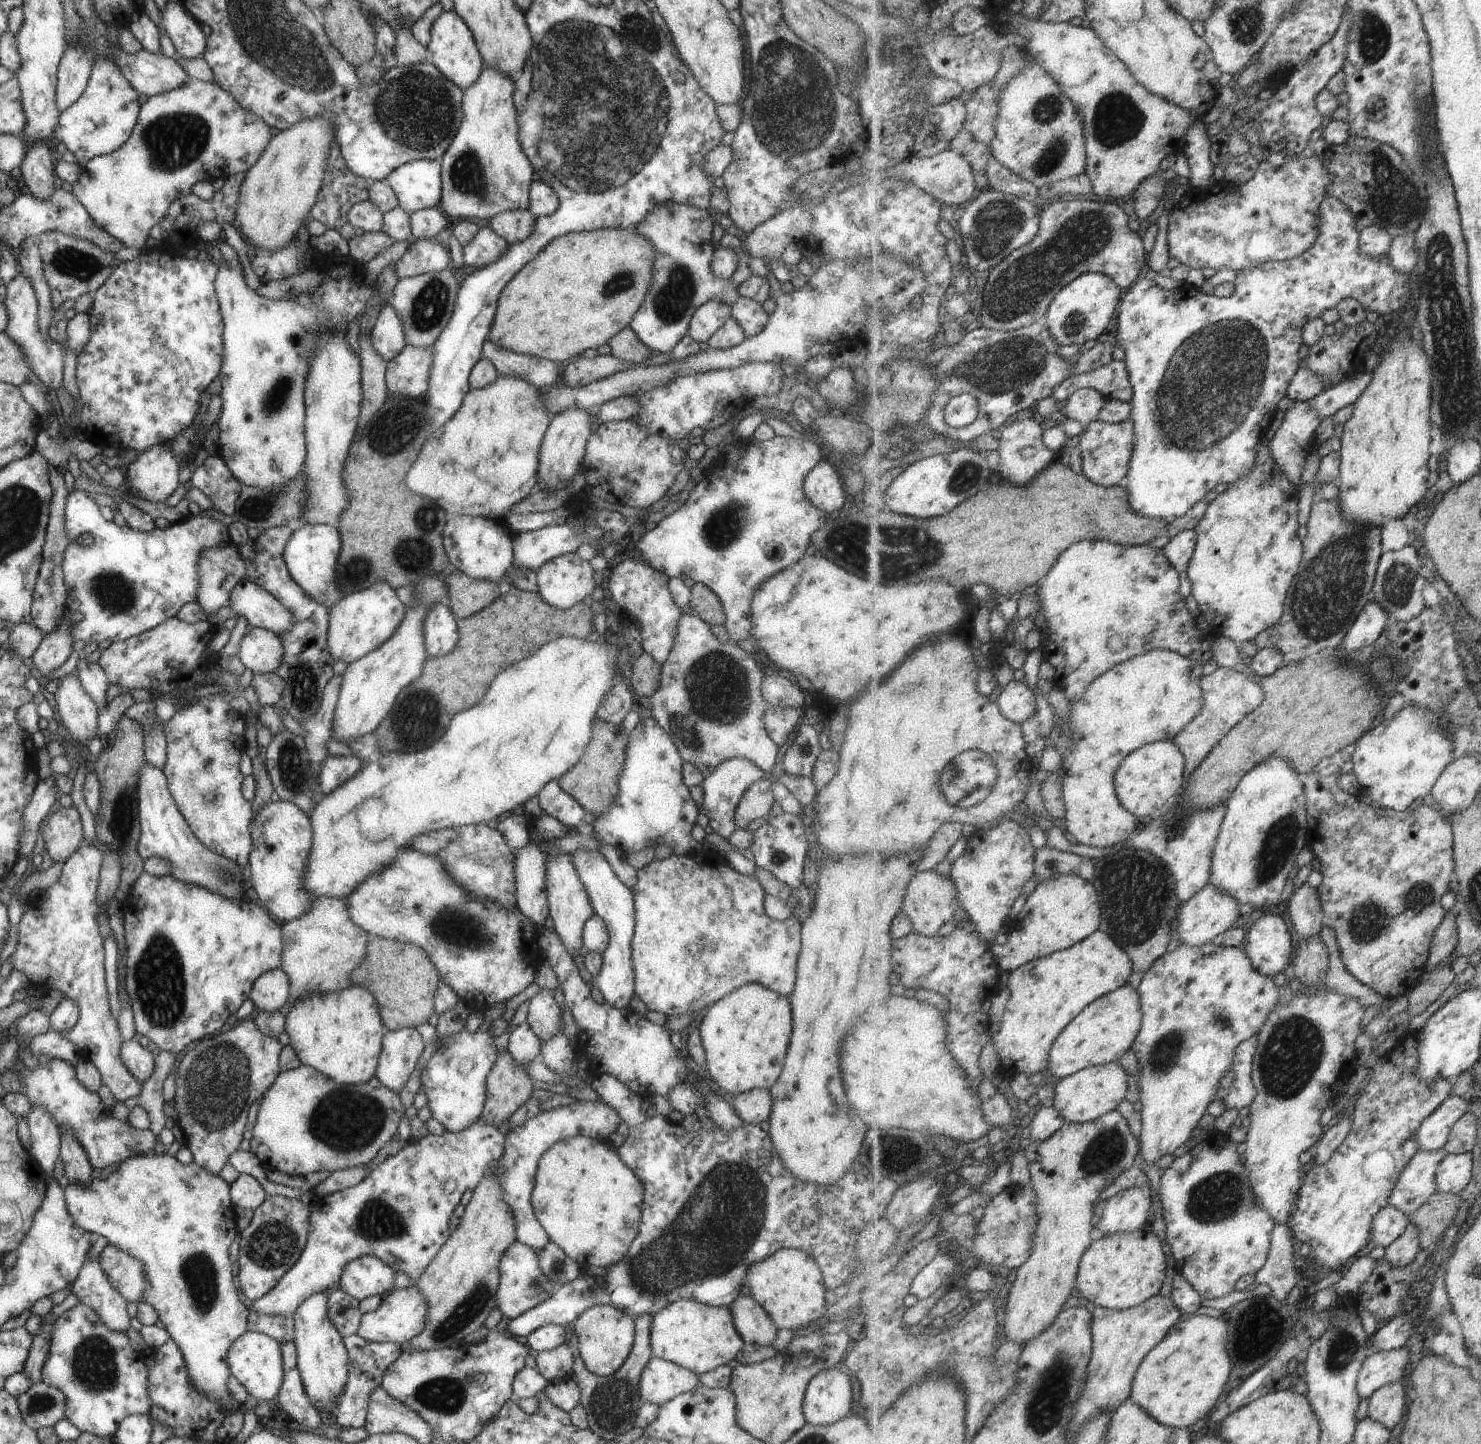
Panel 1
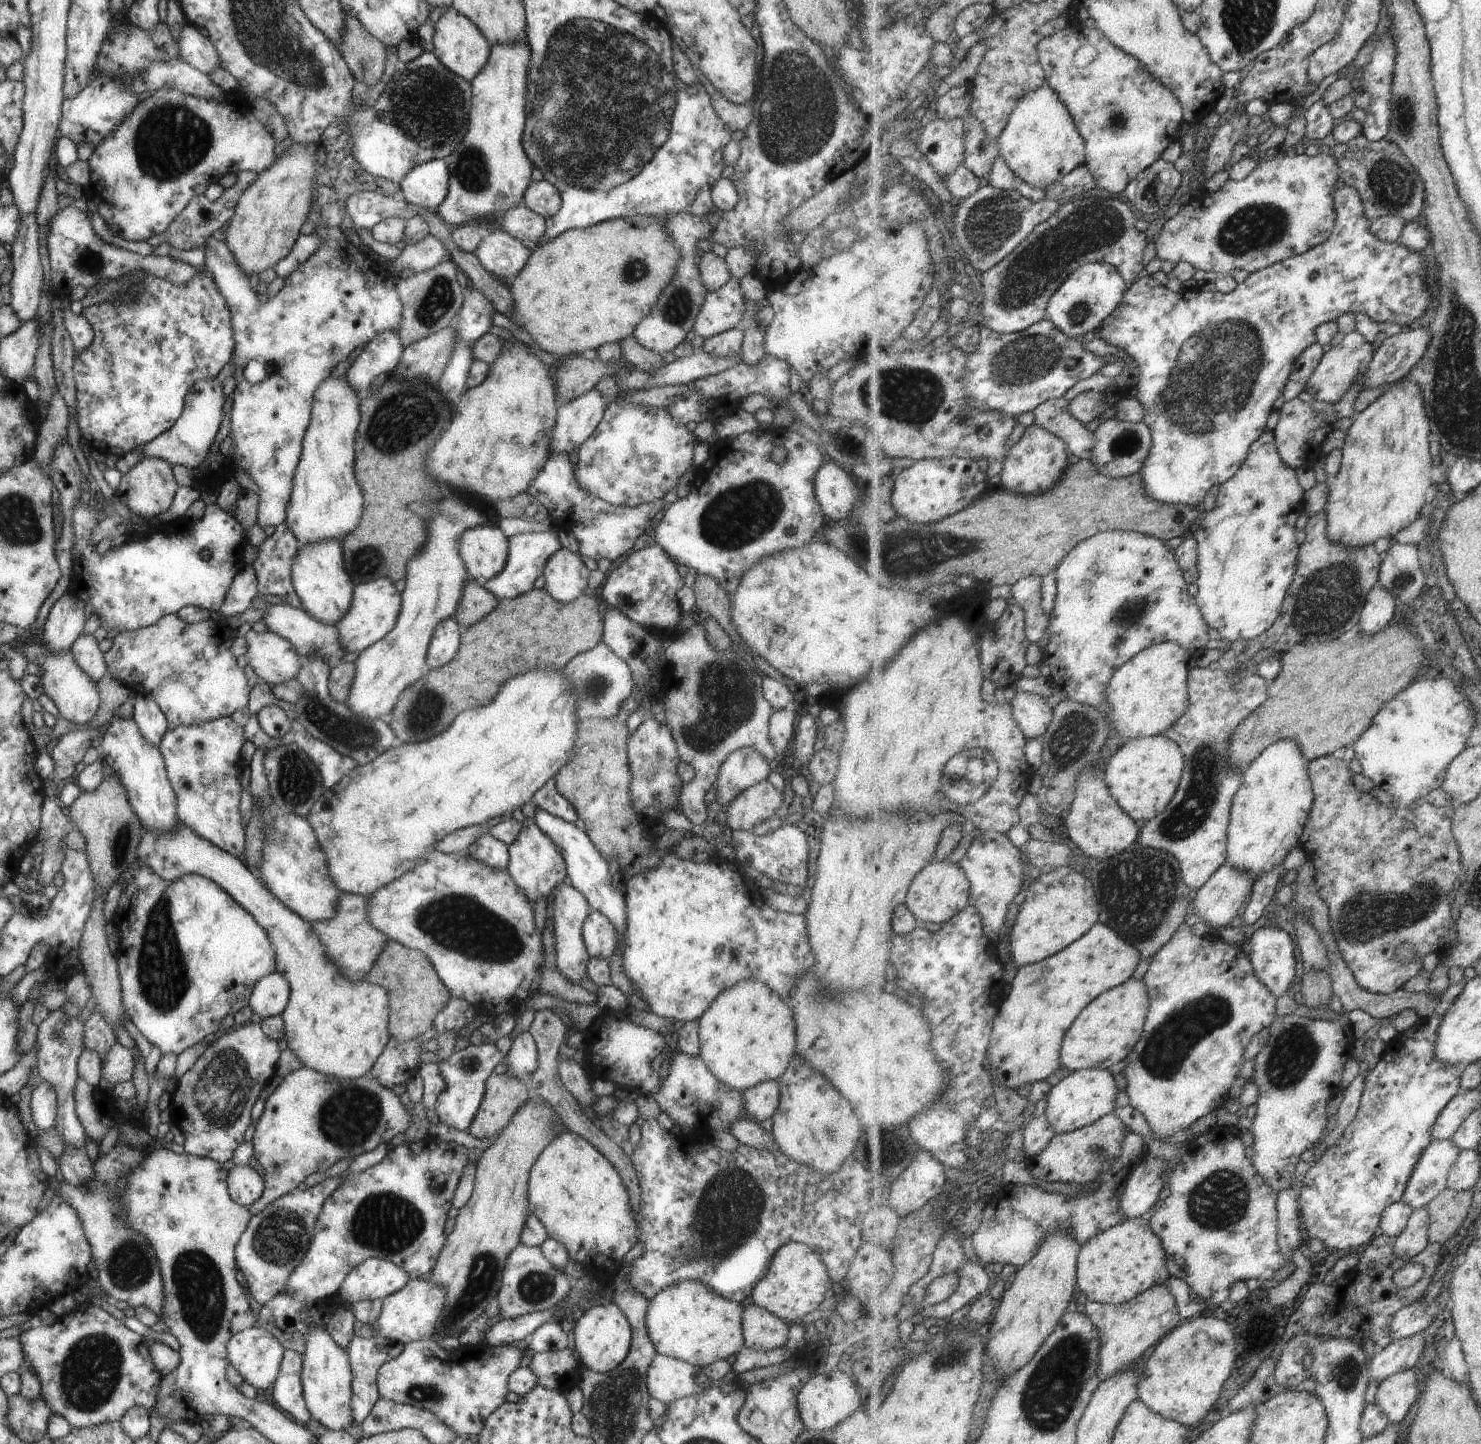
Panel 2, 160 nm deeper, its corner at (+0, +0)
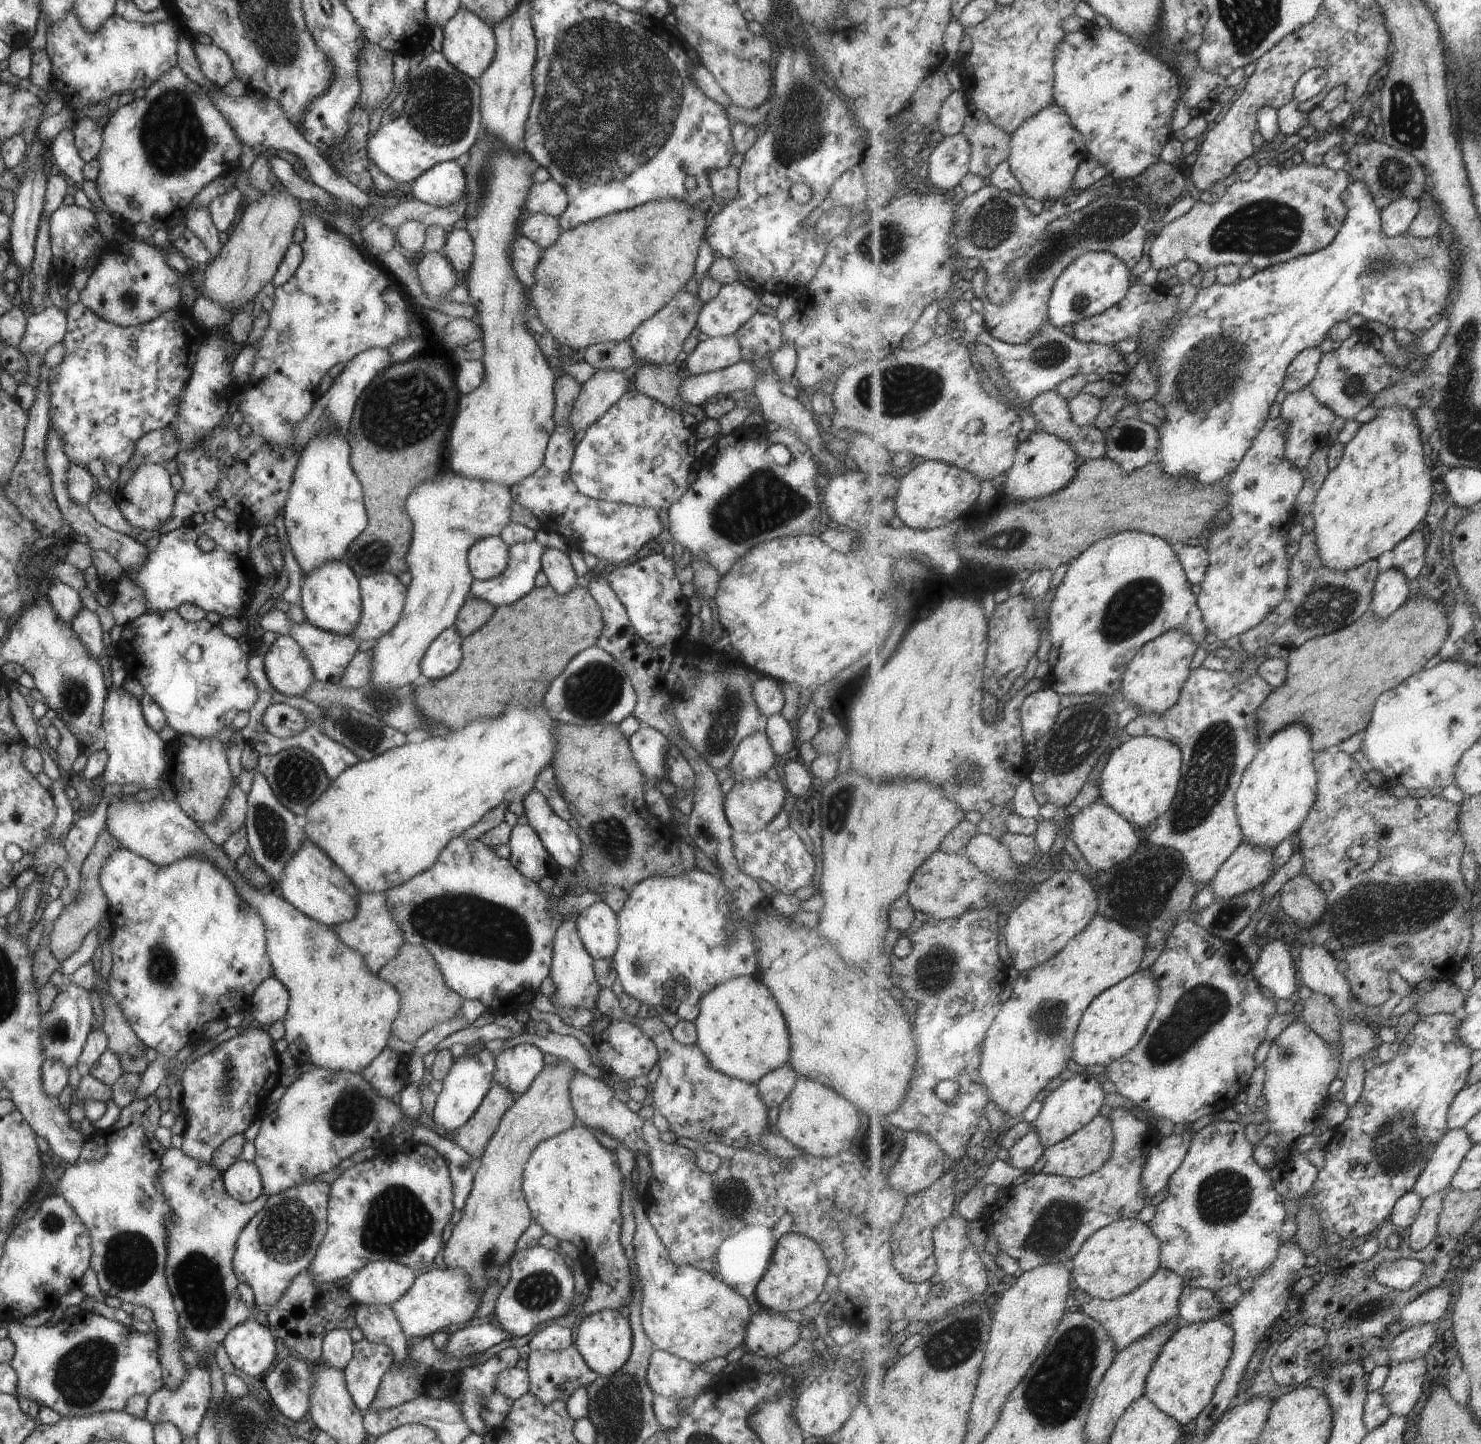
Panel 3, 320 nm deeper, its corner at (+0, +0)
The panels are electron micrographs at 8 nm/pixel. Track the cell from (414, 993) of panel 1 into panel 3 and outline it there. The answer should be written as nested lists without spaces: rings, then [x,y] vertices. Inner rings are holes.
[[[402,943],[397,954],[376,974],[399,994],[399,1010],[391,1024],[391,1036],[405,1043],[413,1043],[435,1024],[449,1020],[464,1002],[444,984],[439,966],[422,945]]]

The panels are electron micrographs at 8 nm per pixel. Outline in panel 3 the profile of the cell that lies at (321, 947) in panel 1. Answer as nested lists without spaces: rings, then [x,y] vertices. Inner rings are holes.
[[[385,891],[381,893],[357,894],[355,915],[347,922],[329,926],[329,930],[335,932],[335,936],[343,942],[343,946],[355,950],[359,958],[363,958],[363,964],[369,972],[376,974],[381,966],[384,966],[395,954],[397,949],[404,943],[401,930],[389,914],[389,908],[385,906]]]

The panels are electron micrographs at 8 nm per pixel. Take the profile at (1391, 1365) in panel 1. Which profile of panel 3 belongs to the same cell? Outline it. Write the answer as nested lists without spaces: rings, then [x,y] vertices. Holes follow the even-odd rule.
[[[1429,1323],[1405,1329],[1394,1338],[1393,1347],[1389,1352],[1390,1359],[1396,1364],[1424,1359],[1437,1342],[1436,1328],[1436,1324]]]

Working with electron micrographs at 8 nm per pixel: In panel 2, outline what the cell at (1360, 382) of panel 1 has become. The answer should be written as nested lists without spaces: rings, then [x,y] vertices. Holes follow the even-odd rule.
[[[1429,327],[1410,328],[1405,333],[1388,336],[1376,350],[1368,374],[1365,374],[1363,389],[1379,388],[1408,377],[1427,354],[1429,344]]]

